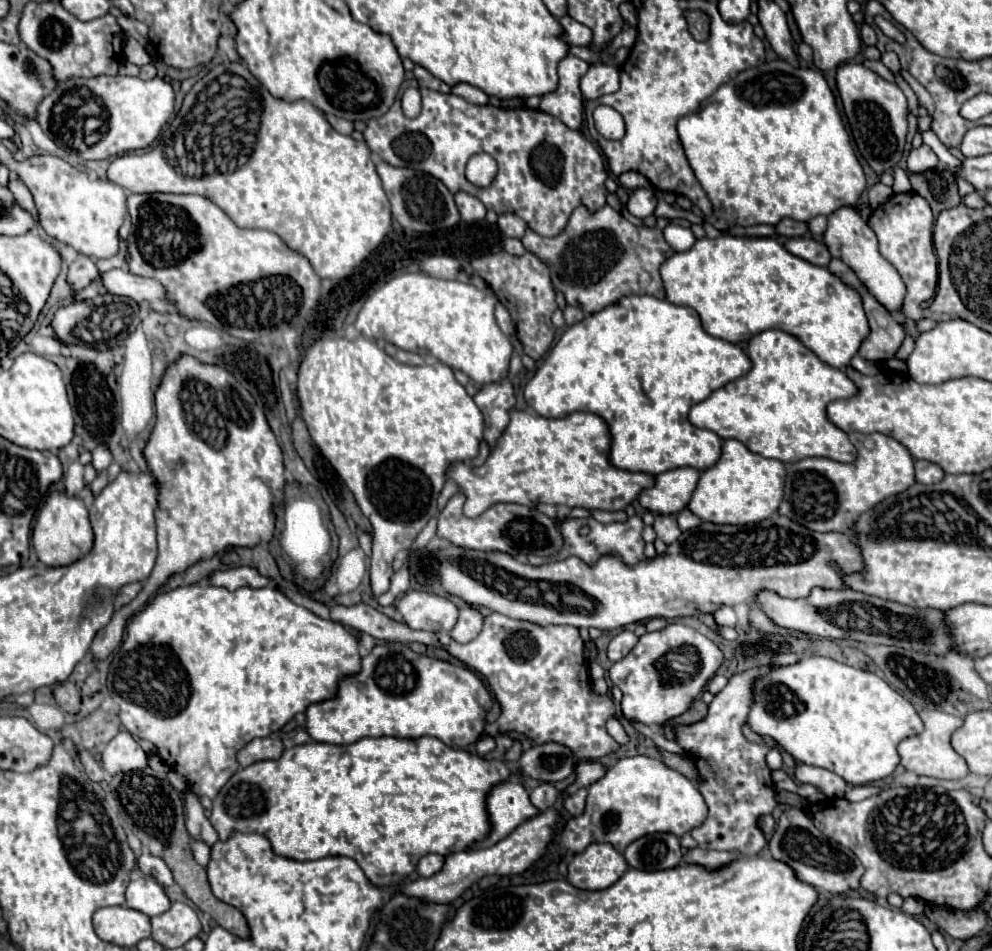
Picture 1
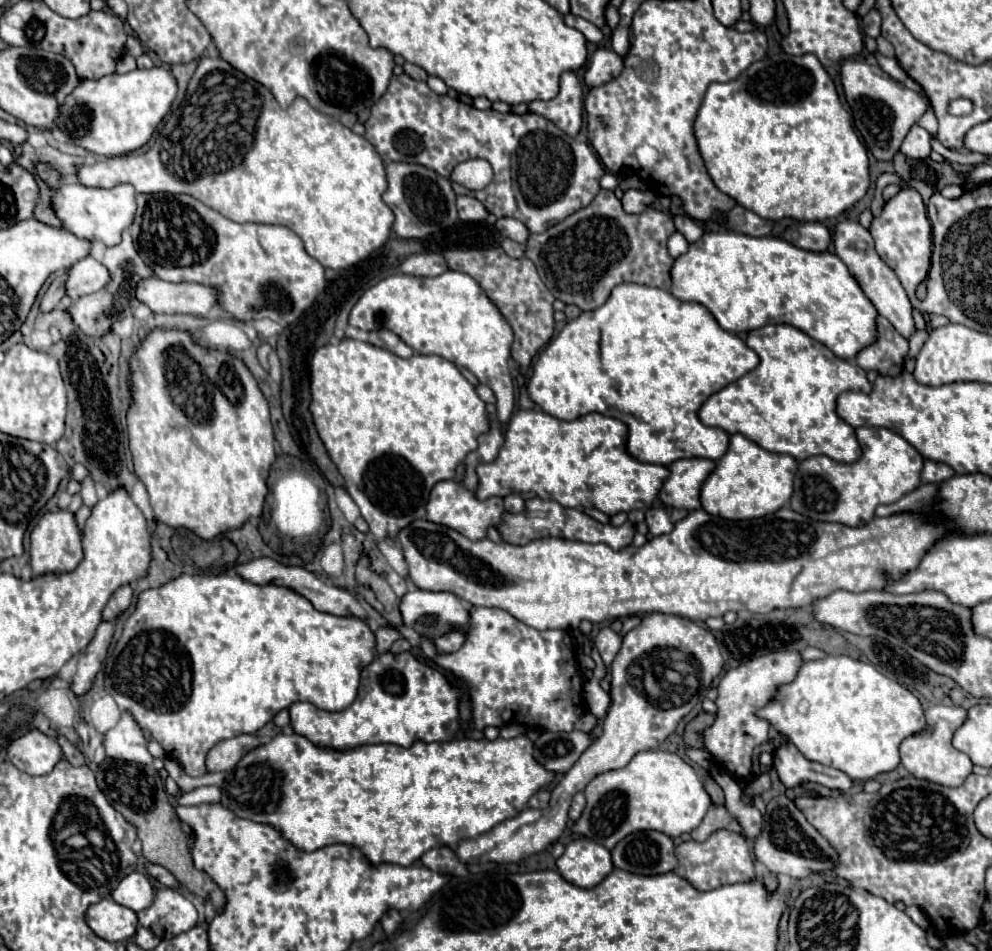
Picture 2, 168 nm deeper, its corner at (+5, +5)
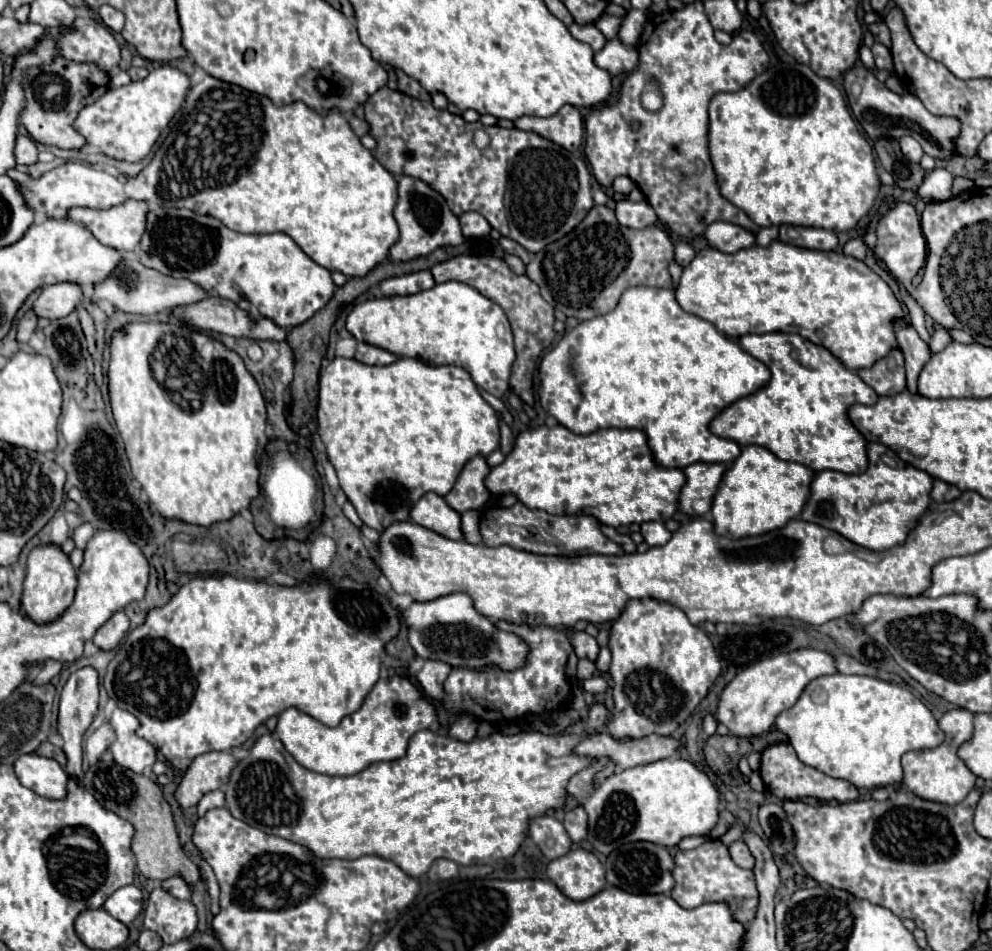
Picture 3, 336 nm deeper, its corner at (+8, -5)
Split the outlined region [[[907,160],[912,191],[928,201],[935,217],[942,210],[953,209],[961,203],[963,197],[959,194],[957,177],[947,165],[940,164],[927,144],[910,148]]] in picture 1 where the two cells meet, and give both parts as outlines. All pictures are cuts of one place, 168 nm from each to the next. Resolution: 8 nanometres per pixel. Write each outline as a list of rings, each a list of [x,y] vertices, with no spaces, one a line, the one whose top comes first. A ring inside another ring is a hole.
[[[924,143],[919,148],[910,148],[907,160],[909,174],[921,174],[921,172],[926,172],[940,164],[935,152]]]
[[[945,164],[921,174],[909,175],[912,191],[928,201],[935,217],[942,210],[955,208],[963,199],[959,194],[957,177]]]

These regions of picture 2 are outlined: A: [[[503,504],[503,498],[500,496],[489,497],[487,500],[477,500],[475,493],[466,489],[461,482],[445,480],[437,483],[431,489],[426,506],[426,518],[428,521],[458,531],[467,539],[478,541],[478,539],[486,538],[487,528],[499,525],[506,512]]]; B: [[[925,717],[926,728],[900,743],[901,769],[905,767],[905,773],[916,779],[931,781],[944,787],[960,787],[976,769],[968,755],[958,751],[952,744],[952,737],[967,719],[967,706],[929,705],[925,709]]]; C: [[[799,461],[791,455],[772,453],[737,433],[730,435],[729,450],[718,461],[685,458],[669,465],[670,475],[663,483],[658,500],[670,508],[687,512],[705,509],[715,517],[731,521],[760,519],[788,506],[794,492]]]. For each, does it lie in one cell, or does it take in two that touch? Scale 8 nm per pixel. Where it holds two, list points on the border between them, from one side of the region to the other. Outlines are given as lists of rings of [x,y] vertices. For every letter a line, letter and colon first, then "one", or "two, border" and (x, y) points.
A: one
B: one
C: two, border (716, 462), (700, 488), (699, 497), (702, 507)

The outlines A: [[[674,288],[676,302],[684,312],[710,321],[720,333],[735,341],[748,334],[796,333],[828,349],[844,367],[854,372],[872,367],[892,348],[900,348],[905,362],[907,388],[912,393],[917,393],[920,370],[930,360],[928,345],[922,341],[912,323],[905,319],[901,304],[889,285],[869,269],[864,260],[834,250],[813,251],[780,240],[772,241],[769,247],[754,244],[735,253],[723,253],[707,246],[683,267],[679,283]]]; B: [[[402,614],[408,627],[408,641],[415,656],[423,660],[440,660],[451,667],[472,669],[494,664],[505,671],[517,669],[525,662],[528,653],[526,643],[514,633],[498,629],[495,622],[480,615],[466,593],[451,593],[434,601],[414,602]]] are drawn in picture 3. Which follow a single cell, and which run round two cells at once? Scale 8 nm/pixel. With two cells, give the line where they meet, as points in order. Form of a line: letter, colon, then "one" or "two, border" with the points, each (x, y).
A: two, border (904, 319), (896, 317), (892, 321), (892, 331), (897, 347)
B: one

